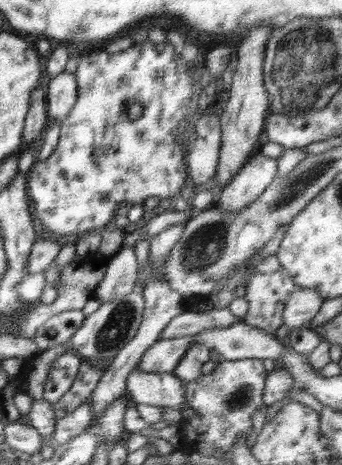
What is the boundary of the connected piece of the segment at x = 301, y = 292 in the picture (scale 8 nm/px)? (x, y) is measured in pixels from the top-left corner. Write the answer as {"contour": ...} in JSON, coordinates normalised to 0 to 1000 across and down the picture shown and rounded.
{"contour":[[[877,622],[860,626],[836,645],[825,682],[839,705],[904,705],[909,688],[944,654],[947,645],[921,624]]]}

